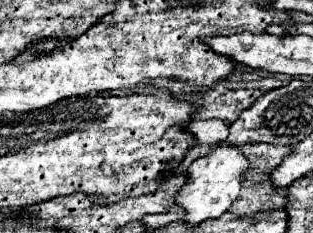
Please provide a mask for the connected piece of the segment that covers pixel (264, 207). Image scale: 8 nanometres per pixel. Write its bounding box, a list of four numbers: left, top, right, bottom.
[229,144,293,216]

